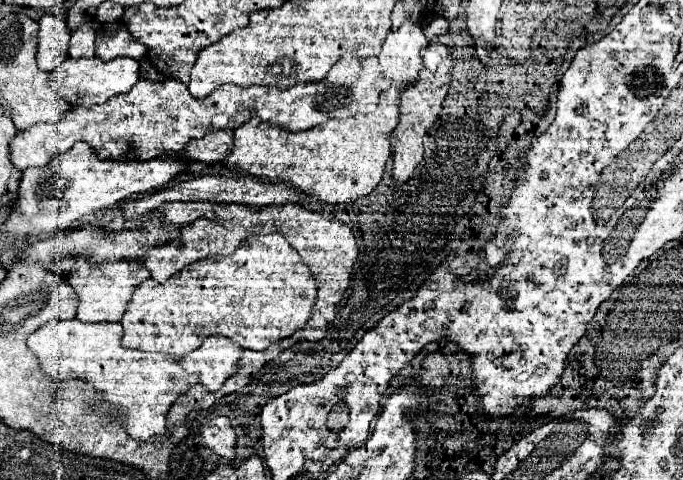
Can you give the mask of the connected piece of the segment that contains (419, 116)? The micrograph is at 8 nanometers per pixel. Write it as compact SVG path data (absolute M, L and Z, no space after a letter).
M428 43L422 49L422 61L424 61L424 67L418 73L418 79L410 85L404 85L400 91L400 97L402 97L400 121L398 121L398 127L394 129L394 133L390 135L392 161L394 161L392 173L396 179L396 185L402 185L404 181L408 181L414 175L414 169L418 167L418 163L422 161L422 155L424 155L422 137L438 119L438 113L442 109L442 101L444 101L446 91L450 87L452 61L450 61L448 49L442 43Z

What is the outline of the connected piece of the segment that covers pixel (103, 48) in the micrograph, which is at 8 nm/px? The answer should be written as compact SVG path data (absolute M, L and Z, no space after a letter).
M122 23L102 25L96 35L96 57L112 61L116 57L132 57L140 61L146 55L146 45L134 41Z

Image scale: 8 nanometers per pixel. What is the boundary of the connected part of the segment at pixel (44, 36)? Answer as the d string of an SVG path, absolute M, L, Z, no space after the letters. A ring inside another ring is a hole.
M46 13L38 21L38 67L42 71L52 71L58 67L68 53L68 41L70 41L70 31L66 21L58 19L56 15Z

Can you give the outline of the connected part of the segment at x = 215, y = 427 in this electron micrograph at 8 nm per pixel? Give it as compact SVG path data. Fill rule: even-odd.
M214 417L210 425L202 425L200 433L204 437L204 443L216 453L226 459L234 459L234 445L236 445L236 433L230 425L228 417Z

